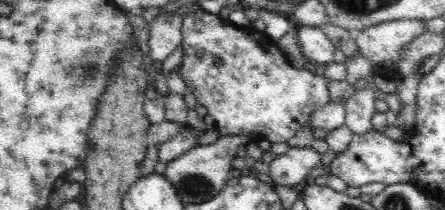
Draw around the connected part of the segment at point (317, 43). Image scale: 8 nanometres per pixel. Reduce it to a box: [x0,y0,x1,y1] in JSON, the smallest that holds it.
[296,26,335,64]

